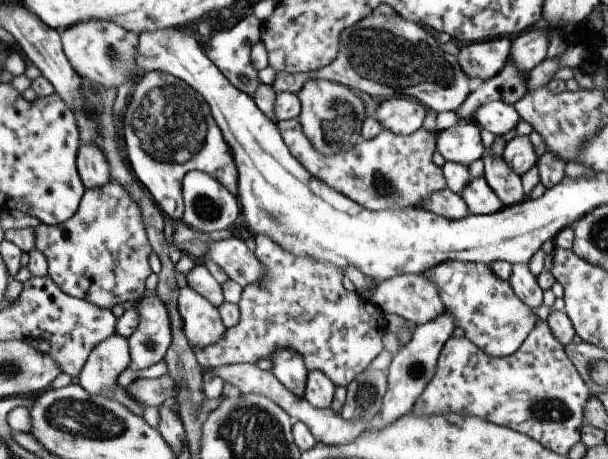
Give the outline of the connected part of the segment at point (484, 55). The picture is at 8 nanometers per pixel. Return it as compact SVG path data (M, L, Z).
M510 37L476 41L459 48L455 57L462 72L469 79L480 78L484 82L504 68L510 43Z

